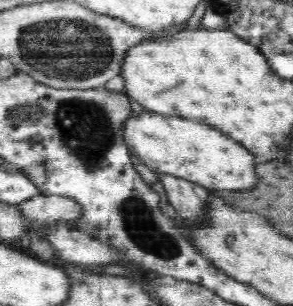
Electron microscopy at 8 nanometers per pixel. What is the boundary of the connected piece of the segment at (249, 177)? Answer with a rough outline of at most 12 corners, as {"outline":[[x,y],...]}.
{"outline":[[142,114],[125,140],[154,173],[253,190],[255,156],[205,124]]}

